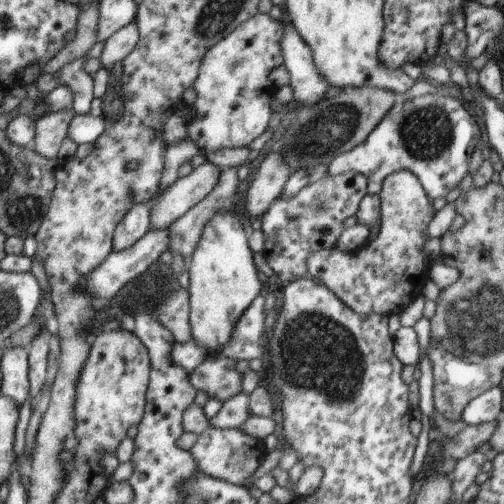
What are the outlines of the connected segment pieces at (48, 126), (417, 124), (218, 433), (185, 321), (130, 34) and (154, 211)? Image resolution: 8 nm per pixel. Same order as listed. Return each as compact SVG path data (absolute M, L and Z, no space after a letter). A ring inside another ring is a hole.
M72 109L52 111L36 121L32 149L47 159L56 159L67 137L69 124L76 116Z
M447 93L425 95L405 101L398 98L396 104L374 127L374 130L361 145L356 146L351 151L340 154L329 164L327 174L332 177L348 171L354 171L367 178L367 193L361 200L356 214L358 223L368 225L371 228L381 217L382 224L381 192L387 176L398 171L415 173L428 192L433 204L435 204L437 198L444 198L446 204L449 203L448 196L452 196L452 189L460 188L460 184L464 184L464 177L468 176L468 172L472 172L472 152L476 152L476 147L483 149L487 145L483 120L480 116L472 115L472 112L468 112L468 105L461 104L460 100L454 99Z
M208 426L202 434L198 435L196 443L189 451L195 458L202 477L211 476L233 485L244 486L246 480L258 470L258 466L260 466L258 462L264 456L264 446L252 448L256 444L258 444L258 440L243 430L218 430L216 427Z
M178 290L158 307L154 316L166 327L171 329L176 343L186 343L191 340L191 301L190 293Z
M135 20L129 25L123 26L120 30L117 30L112 36L107 38L99 60L110 74L110 85L113 83L110 70L116 62L124 61L126 56L136 48L139 38L140 35L135 25Z
M207 160L187 176L178 177L178 180L158 197L154 196L150 202L153 208L150 209L149 230L170 226L201 200L211 196L220 185L222 171L222 168Z

